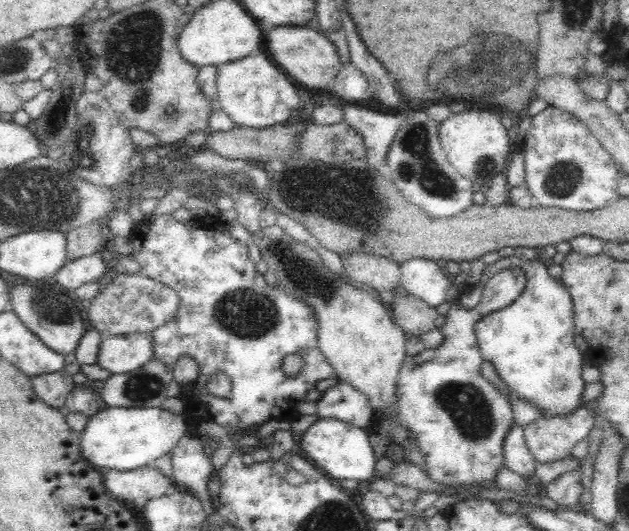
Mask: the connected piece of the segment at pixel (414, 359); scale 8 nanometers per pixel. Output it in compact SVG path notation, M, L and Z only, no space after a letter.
M521 268L504 269L485 283L482 298L473 309L465 309L460 303L459 296L453 297L450 308L445 314L446 322L441 327L444 335L443 343L437 349L426 347L417 355L407 356L401 363L396 384L398 423L402 429L407 430L407 433L415 436L428 467L428 476L442 484L443 488L446 485L463 486L493 481L497 470L505 464L502 448L505 436L514 423L513 413L507 397L481 374L479 367L484 359L475 345L474 323L478 317L513 303L525 289L525 281L527 278Z

